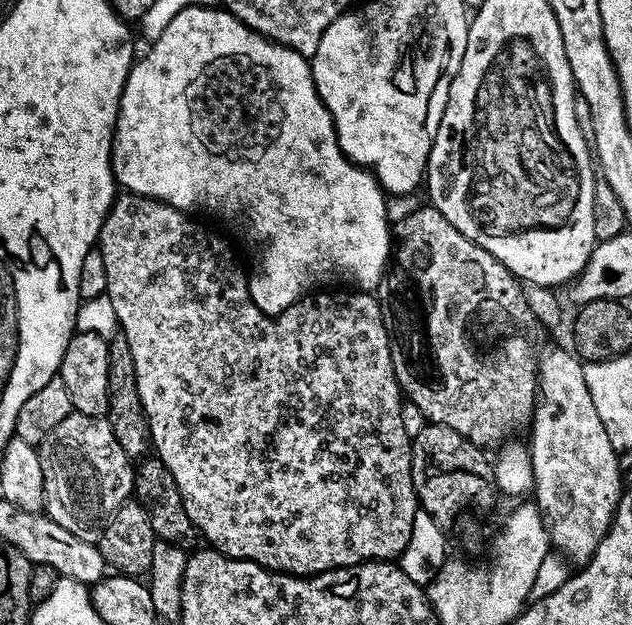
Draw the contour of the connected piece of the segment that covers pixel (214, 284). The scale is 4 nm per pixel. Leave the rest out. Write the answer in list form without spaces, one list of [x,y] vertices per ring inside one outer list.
[[[122,191],[115,196],[114,201],[110,204],[110,210],[106,212],[106,218],[96,242],[96,248],[102,252],[104,259],[104,271],[108,275],[105,296],[112,299],[112,311],[116,311],[118,329],[121,336],[126,338],[128,347],[132,351],[132,363],[136,363],[136,387],[140,391],[140,403],[150,428],[152,449],[164,463],[164,467],[170,472],[172,479],[176,479],[176,487],[182,496],[184,511],[188,511],[188,519],[199,534],[205,540],[207,537],[210,540],[207,542],[224,556],[236,557],[240,561],[254,561],[257,565],[262,565],[271,571],[288,573],[296,577],[309,577],[316,573],[326,573],[330,569],[343,569],[346,565],[360,565],[363,561],[390,561],[401,558],[404,547],[408,547],[408,539],[412,539],[412,523],[420,512],[420,506],[412,483],[412,467],[410,466],[410,442],[412,439],[404,431],[404,423],[402,422],[404,394],[398,388],[398,380],[392,367],[390,340],[388,339],[388,331],[382,322],[382,308],[378,305],[377,296],[370,291],[318,291],[313,295],[303,297],[292,307],[279,313],[277,317],[270,317],[266,313],[262,313],[260,307],[256,307],[256,303],[252,303],[247,270],[238,266],[238,261],[234,258],[229,243],[224,238],[209,233],[200,222],[193,221],[190,217],[193,216],[189,212],[165,205],[162,201]]]

